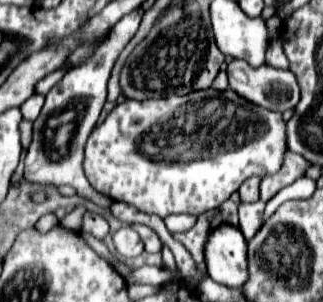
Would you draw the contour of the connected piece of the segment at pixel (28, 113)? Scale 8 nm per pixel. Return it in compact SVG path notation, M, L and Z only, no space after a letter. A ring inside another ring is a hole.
M33 94L29 100L23 102L21 106L21 112L23 112L23 118L29 120L29 122L35 122L39 112L41 112L41 106L43 106L43 94Z

